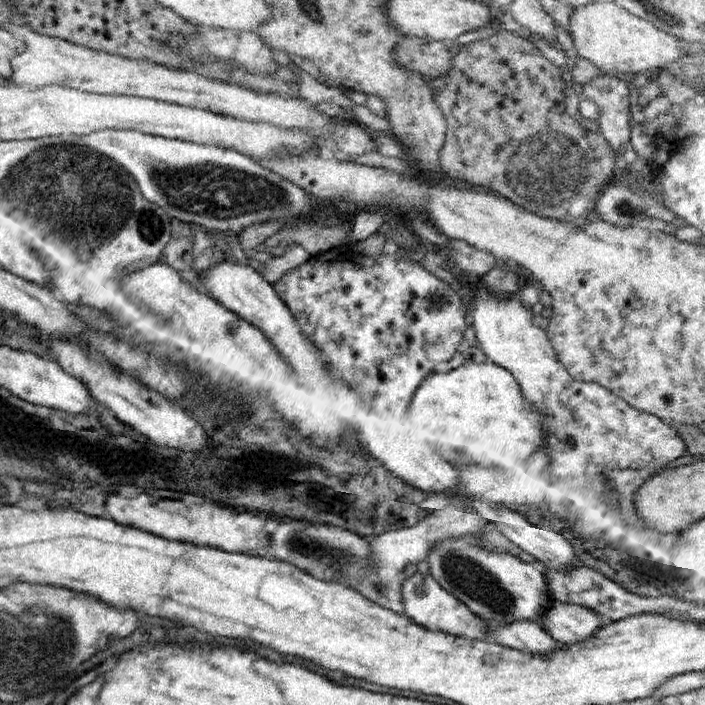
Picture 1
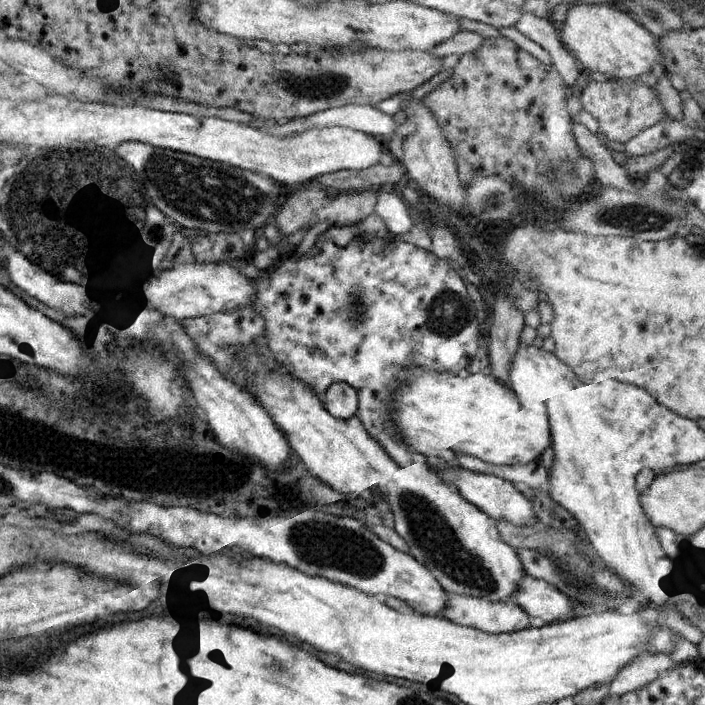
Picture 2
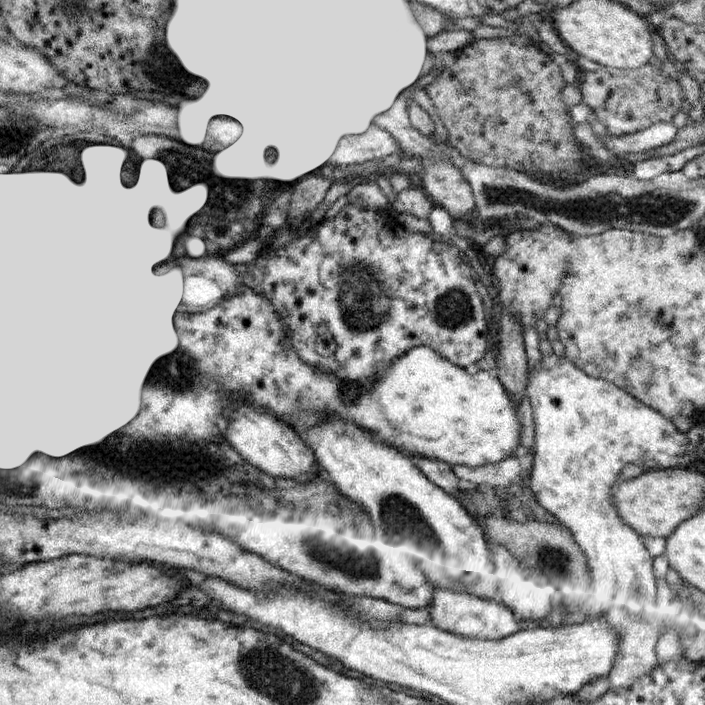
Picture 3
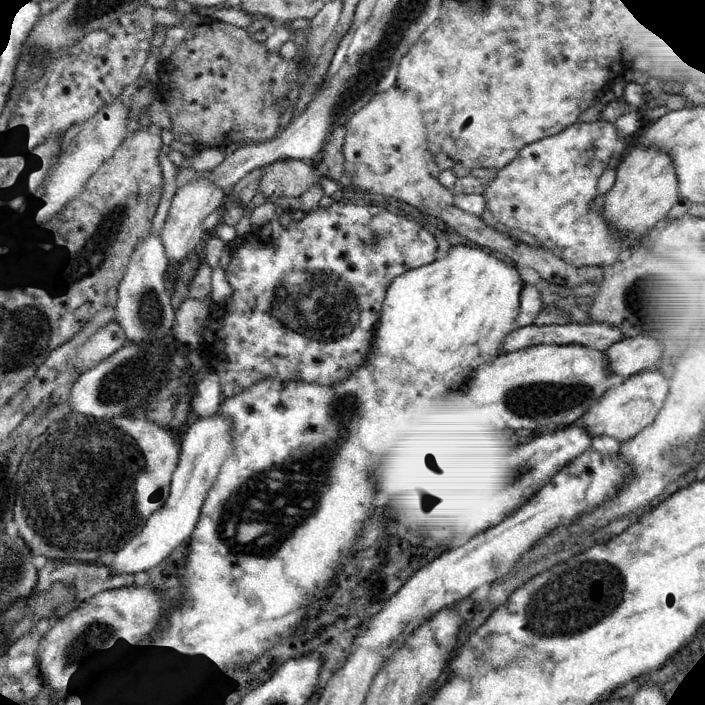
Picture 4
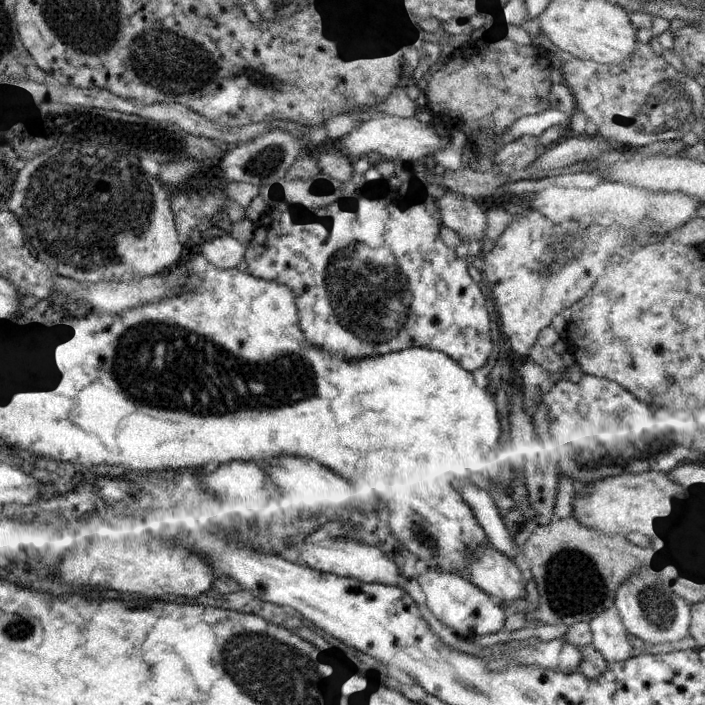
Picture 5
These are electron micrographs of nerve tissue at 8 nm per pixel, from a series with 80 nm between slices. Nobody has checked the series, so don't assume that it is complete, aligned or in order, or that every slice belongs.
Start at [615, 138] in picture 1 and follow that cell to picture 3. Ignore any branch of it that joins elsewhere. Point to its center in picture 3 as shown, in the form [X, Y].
[627, 101]

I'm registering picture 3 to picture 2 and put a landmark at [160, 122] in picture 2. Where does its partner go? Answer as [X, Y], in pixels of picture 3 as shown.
[166, 116]

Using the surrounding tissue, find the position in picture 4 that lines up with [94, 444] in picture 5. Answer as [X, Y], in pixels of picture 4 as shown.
[289, 612]

